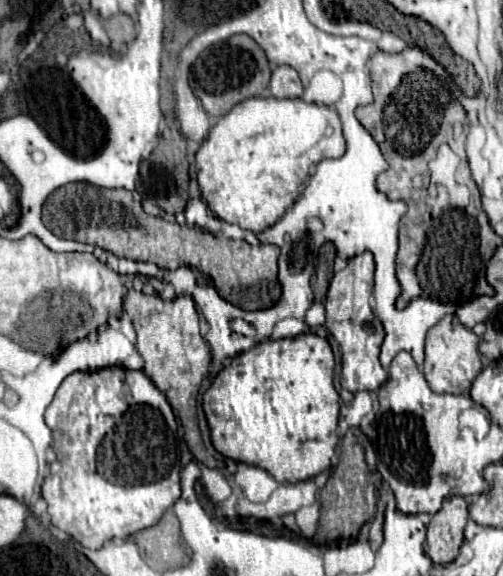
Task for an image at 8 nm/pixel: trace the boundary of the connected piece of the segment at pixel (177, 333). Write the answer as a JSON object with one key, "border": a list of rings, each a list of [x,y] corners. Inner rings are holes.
{"border":[[[130,288],[124,300],[124,310],[132,316],[138,334],[136,348],[144,360],[142,372],[158,386],[158,390],[162,390],[162,394],[168,398],[174,412],[180,416],[180,422],[184,426],[184,438],[194,458],[200,464],[214,466],[212,456],[206,452],[202,444],[198,418],[196,418],[196,396],[202,378],[210,366],[210,346],[200,336],[200,328],[198,328],[200,320],[198,320],[194,300],[190,296],[178,296],[174,302],[164,304],[158,296],[144,296],[142,292]]]}

